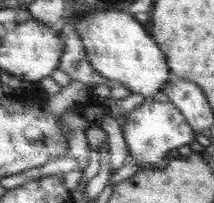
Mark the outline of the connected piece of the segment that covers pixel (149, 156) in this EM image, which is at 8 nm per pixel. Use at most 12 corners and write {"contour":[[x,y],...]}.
{"contour":[[172,102],[138,103],[122,134],[140,169],[198,139]]}

